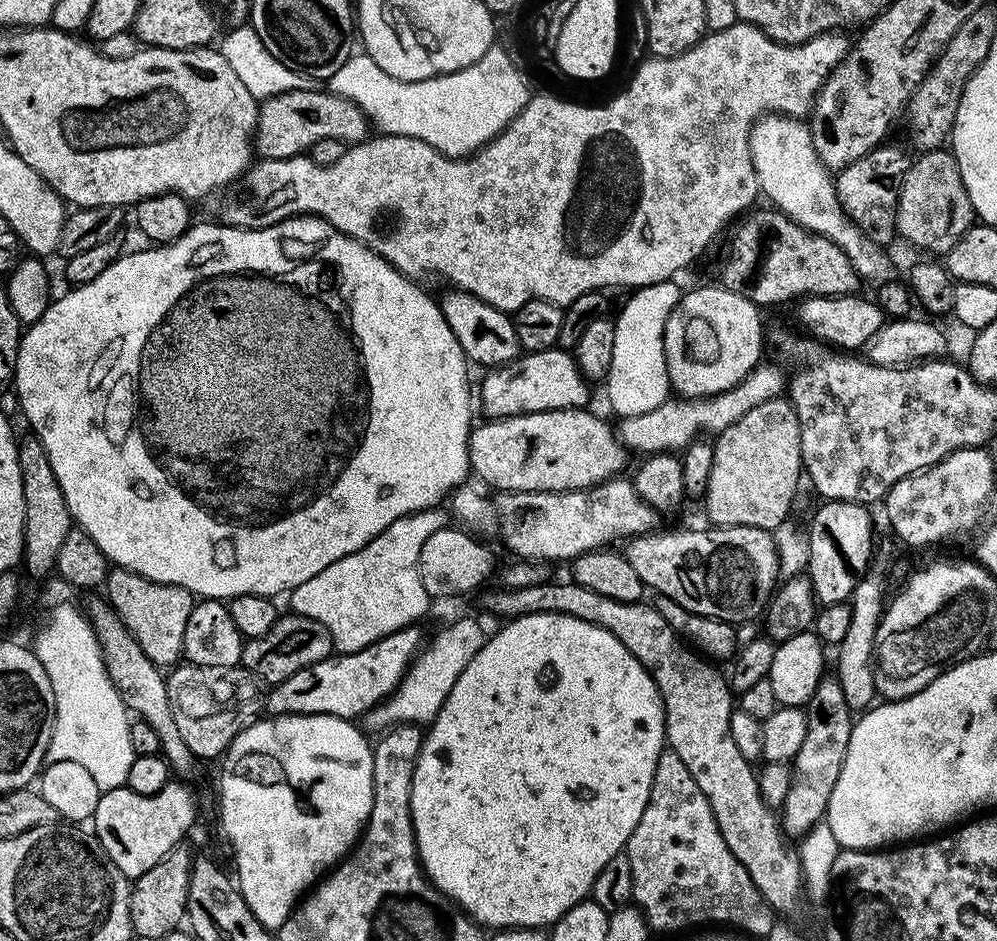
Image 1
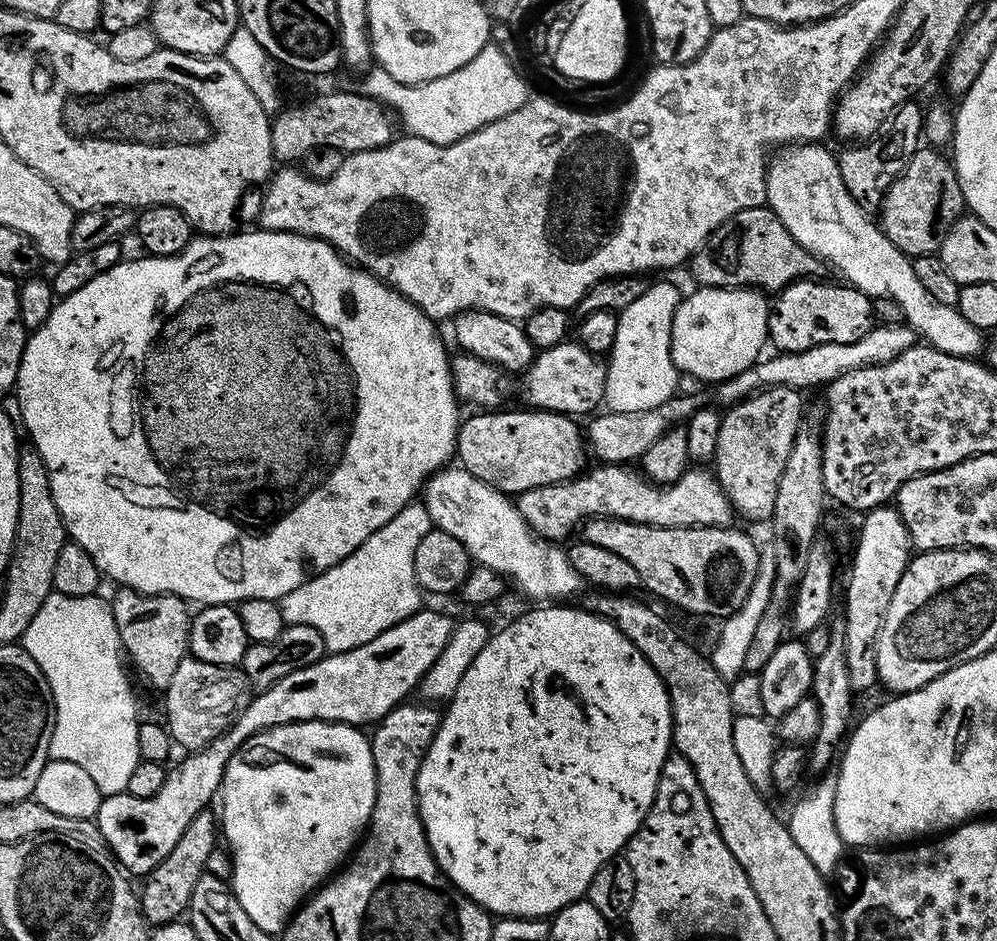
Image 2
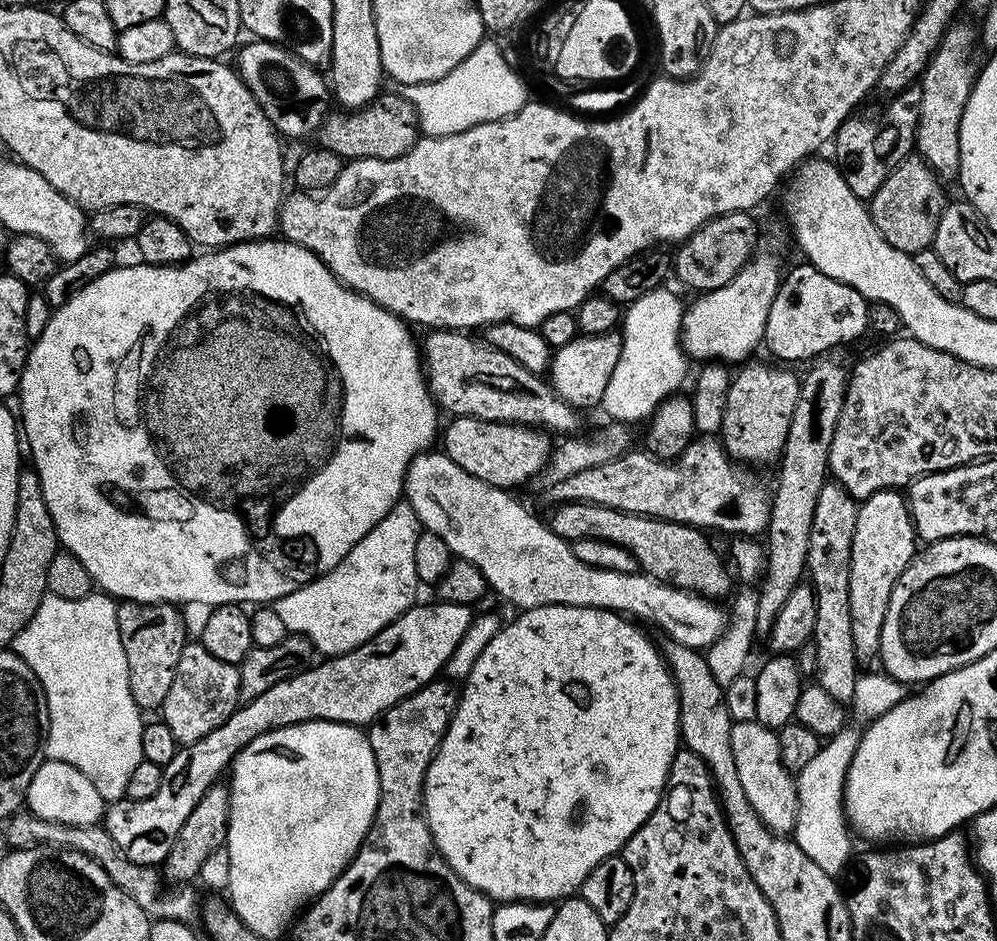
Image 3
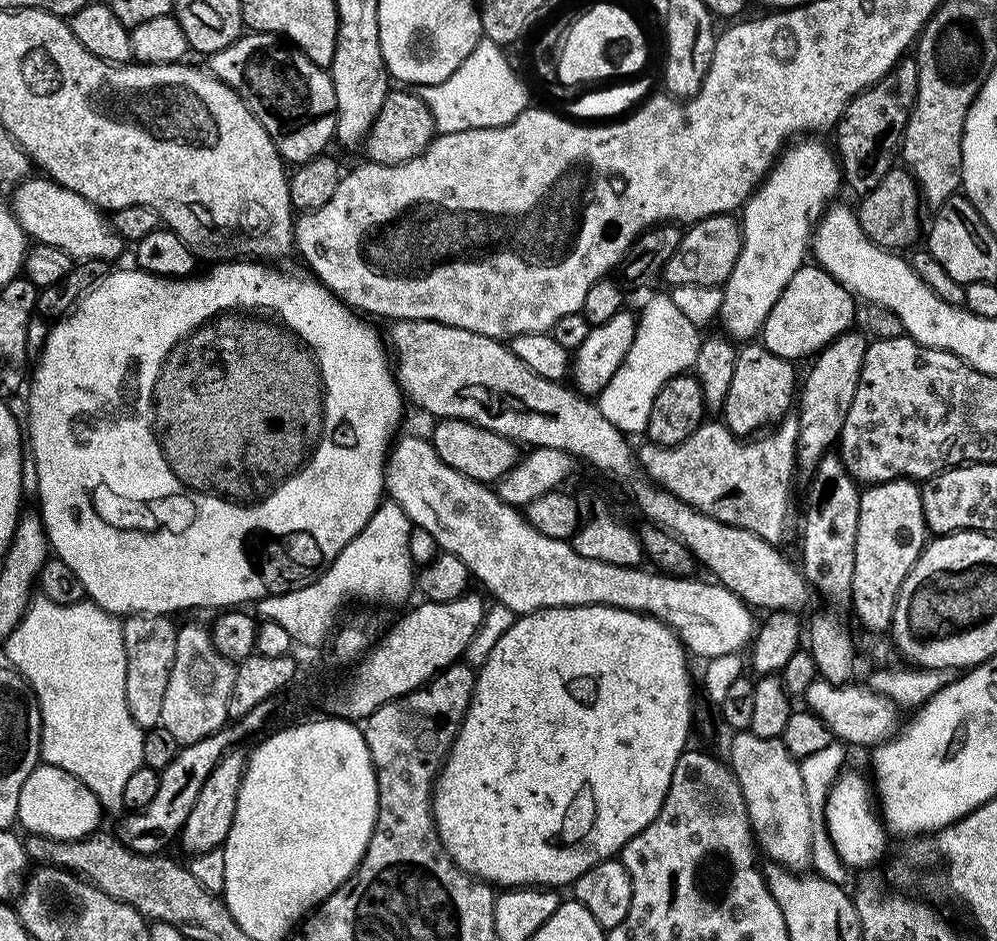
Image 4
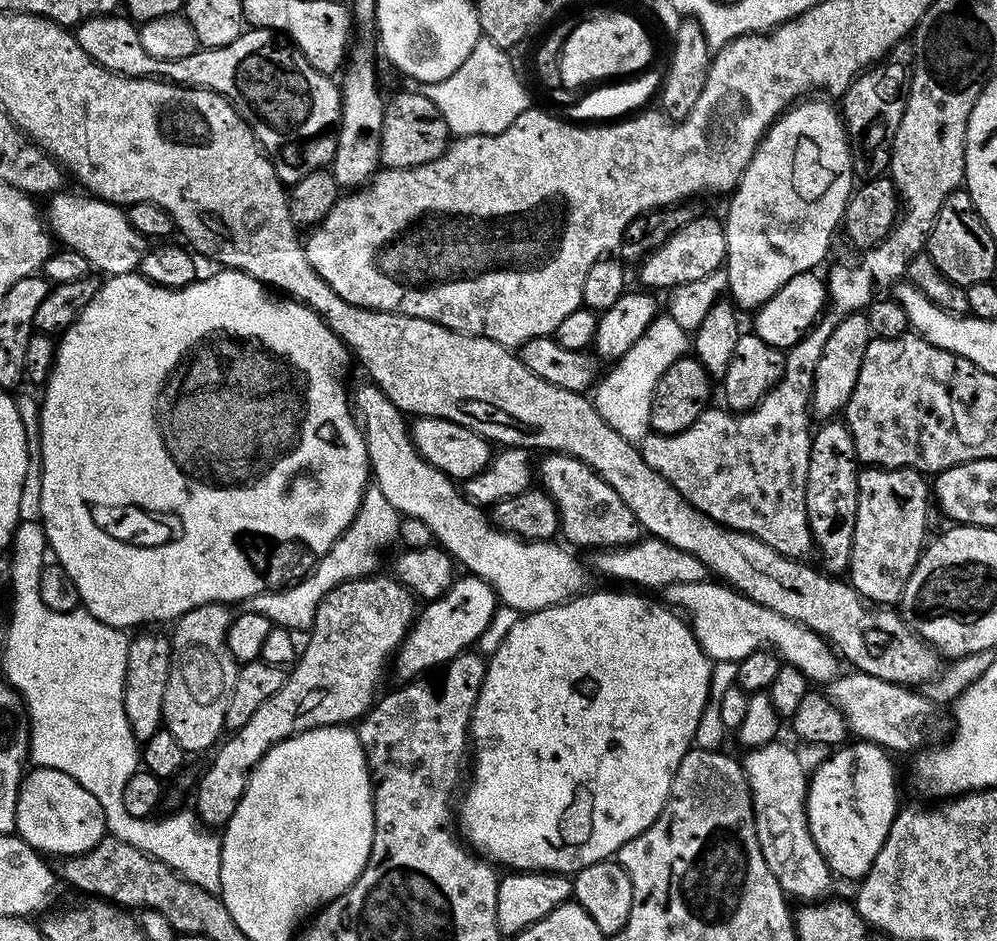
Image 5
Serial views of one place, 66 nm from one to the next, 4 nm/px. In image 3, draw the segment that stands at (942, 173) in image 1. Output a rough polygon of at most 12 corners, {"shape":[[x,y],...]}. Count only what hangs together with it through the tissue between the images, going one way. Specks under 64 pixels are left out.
{"shape":[[919,155],[872,195],[878,234],[909,254],[932,247],[946,203]]}

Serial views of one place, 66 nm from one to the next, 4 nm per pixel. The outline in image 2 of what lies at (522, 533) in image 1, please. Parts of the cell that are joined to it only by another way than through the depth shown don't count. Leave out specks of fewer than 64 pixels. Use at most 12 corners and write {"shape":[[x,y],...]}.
{"shape":[[600,464],[515,497],[543,540],[609,516],[663,528],[728,526],[707,467],[653,484]]}

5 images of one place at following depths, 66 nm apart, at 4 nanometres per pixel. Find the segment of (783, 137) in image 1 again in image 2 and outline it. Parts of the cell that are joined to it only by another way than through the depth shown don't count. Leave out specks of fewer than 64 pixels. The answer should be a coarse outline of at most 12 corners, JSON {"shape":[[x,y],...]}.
{"shape":[[797,142],[769,163],[767,207],[851,287],[894,298],[939,352],[981,329],[926,294],[912,260],[846,190]]}

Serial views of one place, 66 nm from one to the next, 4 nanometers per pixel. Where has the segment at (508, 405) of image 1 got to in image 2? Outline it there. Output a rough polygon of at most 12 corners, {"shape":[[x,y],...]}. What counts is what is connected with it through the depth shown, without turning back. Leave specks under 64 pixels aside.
{"shape":[[578,342],[537,351],[533,409],[581,418],[605,403],[608,365]]}

